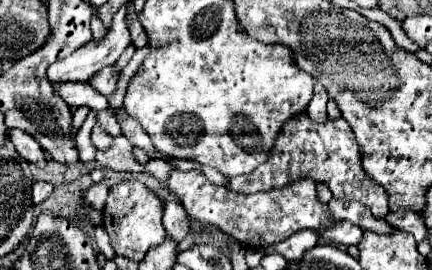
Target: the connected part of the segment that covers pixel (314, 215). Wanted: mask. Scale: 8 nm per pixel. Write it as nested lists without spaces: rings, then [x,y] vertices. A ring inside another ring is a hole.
[[[171,170],[165,182],[165,190],[181,200],[181,204],[193,220],[223,230],[243,248],[265,248],[305,228],[317,230],[317,234],[321,234],[321,240],[325,242],[343,246],[359,244],[363,234],[363,230],[359,226],[353,226],[351,222],[333,222],[333,216],[329,214],[329,204],[323,204],[317,198],[315,182],[311,178],[301,178],[301,182],[293,182],[293,186],[283,186],[281,190],[267,190],[245,196],[229,192],[225,186],[211,184],[199,170]]]

